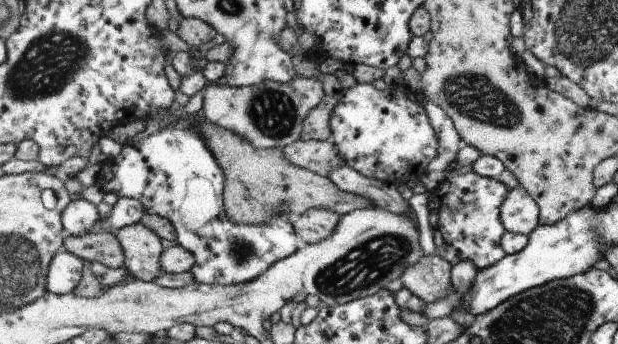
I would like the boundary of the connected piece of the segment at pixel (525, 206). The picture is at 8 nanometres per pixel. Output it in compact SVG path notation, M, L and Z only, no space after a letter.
M521 186L508 192L500 215L507 231L517 234L529 236L539 226L536 200Z

